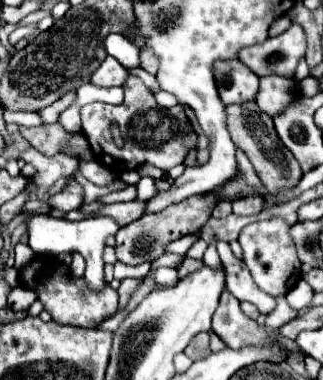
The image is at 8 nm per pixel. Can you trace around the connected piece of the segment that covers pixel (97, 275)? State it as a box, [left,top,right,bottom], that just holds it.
[26,214,120,292]

